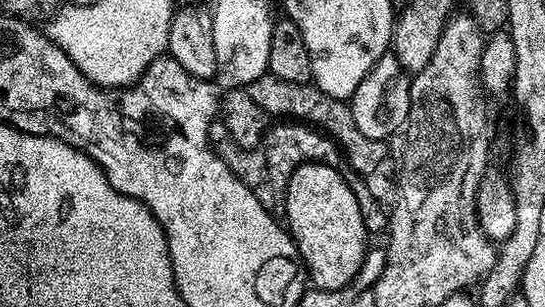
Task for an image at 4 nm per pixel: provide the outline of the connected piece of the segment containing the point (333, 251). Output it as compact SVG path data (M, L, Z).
M298 166L291 171L290 185L286 188L286 220L288 231L294 237L294 244L298 247L298 255L315 288L342 288L360 270L364 255L362 248L362 225L366 220L362 212L354 208L354 196L346 192L346 180L337 168L321 166Z

